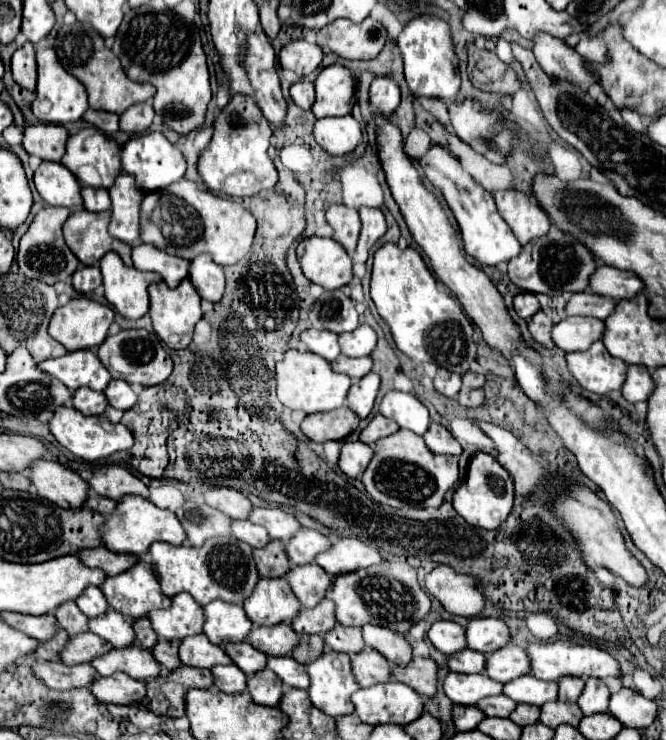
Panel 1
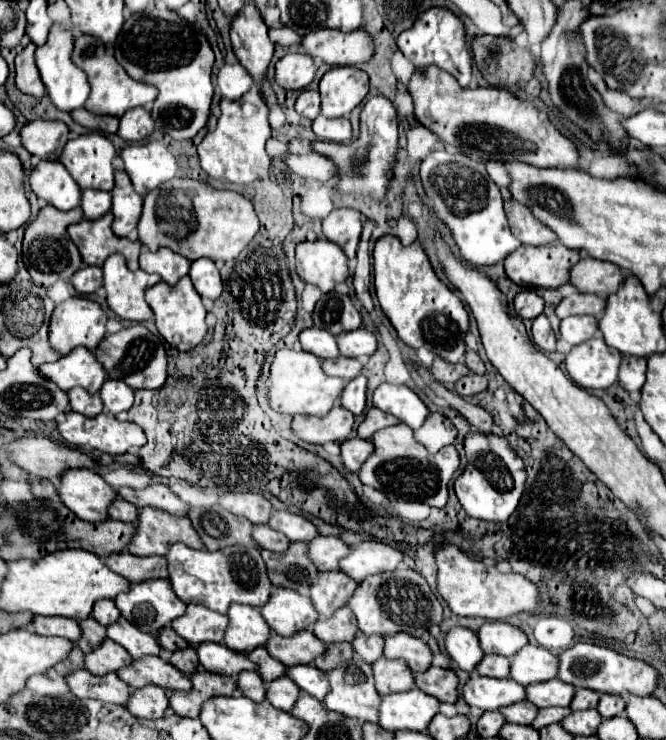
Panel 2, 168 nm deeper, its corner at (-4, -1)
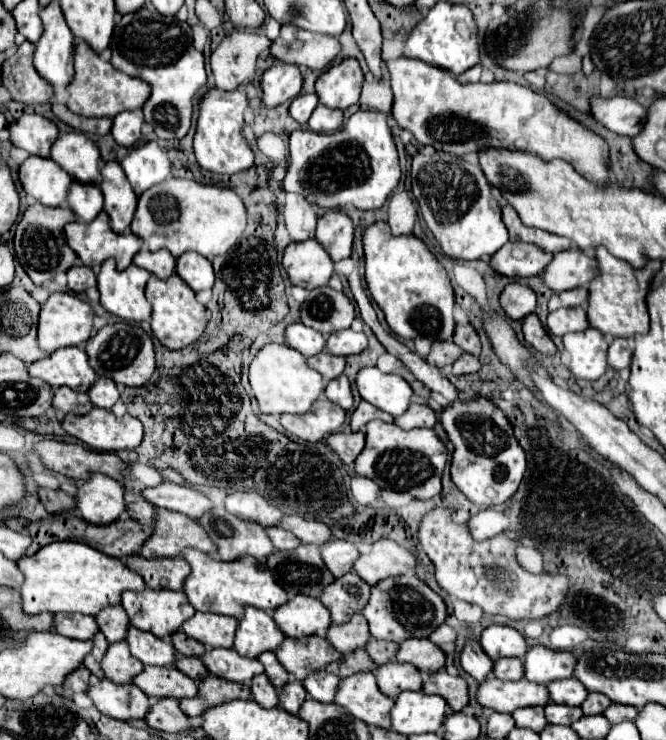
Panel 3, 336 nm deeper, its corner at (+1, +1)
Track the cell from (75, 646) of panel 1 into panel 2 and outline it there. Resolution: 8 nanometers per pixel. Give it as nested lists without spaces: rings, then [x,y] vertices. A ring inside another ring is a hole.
[[[110,638],[102,640],[98,648],[94,648],[90,654],[86,654],[86,670],[92,674],[106,674],[106,672],[116,672],[122,666],[128,666],[132,662],[132,656],[112,642]]]

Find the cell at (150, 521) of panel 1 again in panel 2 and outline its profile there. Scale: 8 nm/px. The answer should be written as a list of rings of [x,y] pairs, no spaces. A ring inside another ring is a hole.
[[[140,508],[134,522],[136,532],[128,544],[128,552],[134,556],[166,556],[168,548],[176,542],[182,542],[190,548],[202,548],[188,516],[174,516],[158,508]]]

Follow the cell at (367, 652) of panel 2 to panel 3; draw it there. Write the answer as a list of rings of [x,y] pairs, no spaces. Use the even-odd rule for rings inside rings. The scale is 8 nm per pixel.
[[[371,638],[369,644],[367,644],[367,652],[373,658],[373,662],[377,662],[381,666],[383,662],[389,662],[389,660],[395,658],[397,644],[395,642],[381,642],[381,640]]]

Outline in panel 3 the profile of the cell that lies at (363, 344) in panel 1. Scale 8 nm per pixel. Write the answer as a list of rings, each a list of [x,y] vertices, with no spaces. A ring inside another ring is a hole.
[[[351,328],[349,330],[339,330],[339,332],[333,332],[329,338],[327,338],[327,344],[325,344],[325,352],[331,354],[331,356],[353,356],[353,354],[359,354],[367,348],[367,336],[363,332],[353,332]]]

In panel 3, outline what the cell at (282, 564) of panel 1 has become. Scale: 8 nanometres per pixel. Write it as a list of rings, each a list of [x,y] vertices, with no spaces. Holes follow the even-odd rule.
[[[301,544],[297,550],[275,550],[267,558],[267,566],[275,578],[275,582],[291,596],[319,596],[329,582],[335,580],[329,570],[325,570],[325,562],[321,562],[319,546]]]

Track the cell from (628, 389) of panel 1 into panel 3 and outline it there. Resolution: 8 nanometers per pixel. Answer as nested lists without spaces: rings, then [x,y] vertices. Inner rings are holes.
[[[613,338],[609,350],[607,350],[607,362],[611,368],[621,370],[621,368],[629,368],[631,366],[631,356],[633,356],[633,348],[631,342],[627,338]]]

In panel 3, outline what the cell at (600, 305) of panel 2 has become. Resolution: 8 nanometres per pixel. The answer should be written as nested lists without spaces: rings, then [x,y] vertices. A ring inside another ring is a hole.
[[[577,288],[577,290],[567,290],[567,292],[561,292],[561,294],[553,294],[551,300],[549,300],[549,310],[557,310],[557,308],[571,308],[571,306],[587,306],[587,288]]]

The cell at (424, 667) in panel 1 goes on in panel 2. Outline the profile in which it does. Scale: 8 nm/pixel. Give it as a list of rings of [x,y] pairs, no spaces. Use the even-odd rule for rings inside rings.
[[[430,666],[426,672],[414,674],[414,682],[422,692],[438,698],[440,702],[456,702],[458,698],[458,676],[454,670]]]

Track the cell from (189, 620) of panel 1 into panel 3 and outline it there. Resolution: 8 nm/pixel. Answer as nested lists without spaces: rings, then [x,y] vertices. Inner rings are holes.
[[[197,612],[193,618],[183,622],[183,632],[207,648],[233,648],[235,630],[237,618],[209,612]]]

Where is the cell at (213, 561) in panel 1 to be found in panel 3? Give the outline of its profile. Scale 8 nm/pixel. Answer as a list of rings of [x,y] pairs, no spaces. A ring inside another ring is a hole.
[[[185,550],[181,556],[191,564],[191,574],[185,580],[185,594],[199,612],[213,612],[241,618],[245,606],[273,612],[275,606],[283,606],[287,602],[287,592],[281,590],[281,586],[277,586],[265,562],[253,556],[243,556],[233,562],[217,560],[199,550]]]

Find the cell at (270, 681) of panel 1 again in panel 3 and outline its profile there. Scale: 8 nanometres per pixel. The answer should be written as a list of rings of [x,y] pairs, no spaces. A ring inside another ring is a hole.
[[[293,680],[279,690],[279,706],[285,708],[289,714],[297,714],[305,698],[307,698],[307,690],[299,680]]]

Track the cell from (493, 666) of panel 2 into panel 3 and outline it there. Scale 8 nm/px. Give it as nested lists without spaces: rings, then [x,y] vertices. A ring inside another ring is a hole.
[[[499,658],[495,660],[493,674],[499,680],[521,680],[525,676],[525,668],[521,666],[521,658]]]

